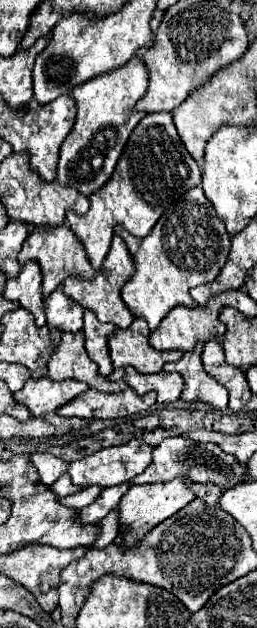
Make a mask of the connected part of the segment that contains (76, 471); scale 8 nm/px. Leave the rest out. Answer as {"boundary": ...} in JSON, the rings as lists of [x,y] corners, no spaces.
{"boundary":[[[131,440],[129,444],[103,448],[95,454],[91,454],[91,456],[85,456],[83,460],[71,462],[67,474],[71,476],[73,484],[77,484],[77,486],[101,486],[101,488],[117,486],[117,484],[123,484],[123,482],[131,482],[135,476],[139,476],[153,460],[151,452],[153,452],[151,446],[137,442],[137,440]]]}

